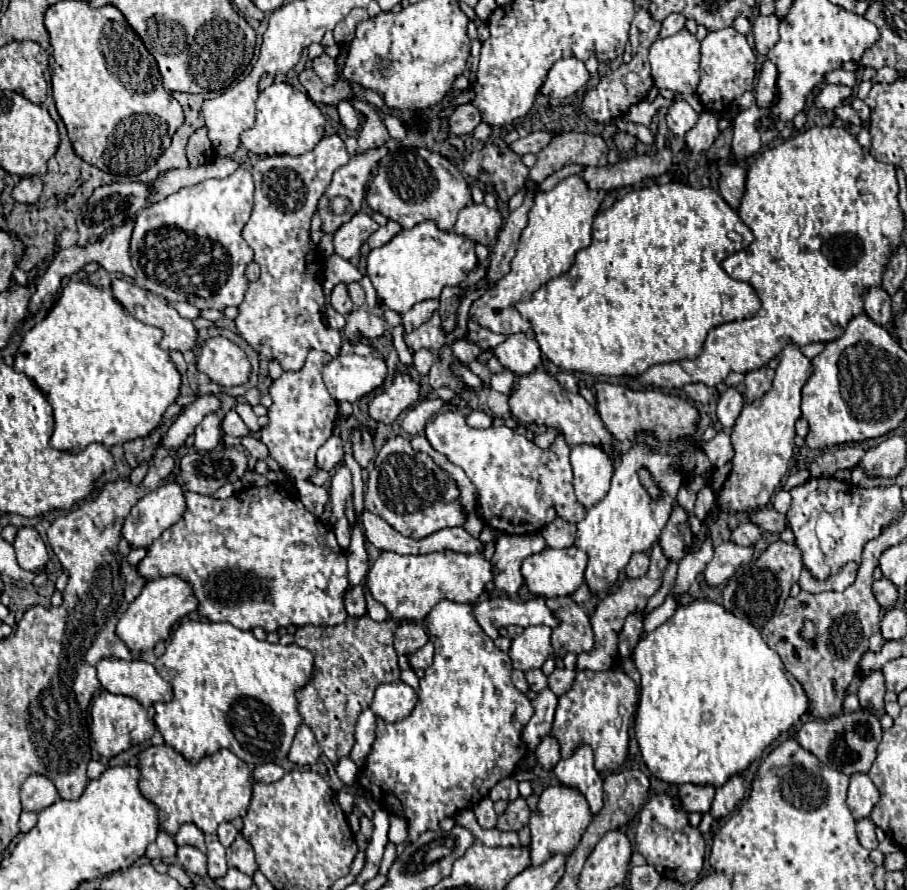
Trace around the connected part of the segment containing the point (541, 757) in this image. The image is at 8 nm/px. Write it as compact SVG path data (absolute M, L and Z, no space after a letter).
M546 736L540 746L536 748L536 760L546 768L546 770L552 770L558 760L560 760L560 744L558 744L558 738L554 736Z

